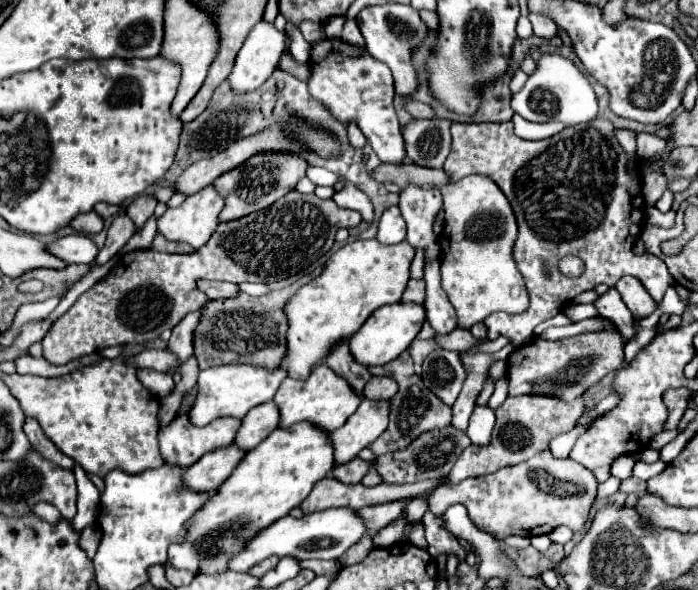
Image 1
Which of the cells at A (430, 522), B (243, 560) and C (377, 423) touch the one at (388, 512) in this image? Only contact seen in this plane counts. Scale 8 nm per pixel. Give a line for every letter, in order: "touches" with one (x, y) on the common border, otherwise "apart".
A: apart
B: touches (366, 520)
C: apart

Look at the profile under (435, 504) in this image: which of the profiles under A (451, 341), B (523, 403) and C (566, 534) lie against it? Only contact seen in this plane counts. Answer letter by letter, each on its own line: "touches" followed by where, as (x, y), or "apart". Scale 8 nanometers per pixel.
A: apart
B: touches (494, 471)
C: touches (562, 525)

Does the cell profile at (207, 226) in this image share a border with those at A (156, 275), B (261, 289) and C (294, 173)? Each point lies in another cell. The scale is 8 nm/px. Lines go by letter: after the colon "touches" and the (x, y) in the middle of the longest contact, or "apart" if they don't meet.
A: touches (208, 240)
B: apart
C: touches (223, 202)

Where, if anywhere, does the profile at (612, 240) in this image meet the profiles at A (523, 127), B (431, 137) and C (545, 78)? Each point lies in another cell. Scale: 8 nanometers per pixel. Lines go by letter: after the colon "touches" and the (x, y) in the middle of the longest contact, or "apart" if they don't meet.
A: touches (533, 140)
B: touches (451, 145)
C: touches (581, 124)

